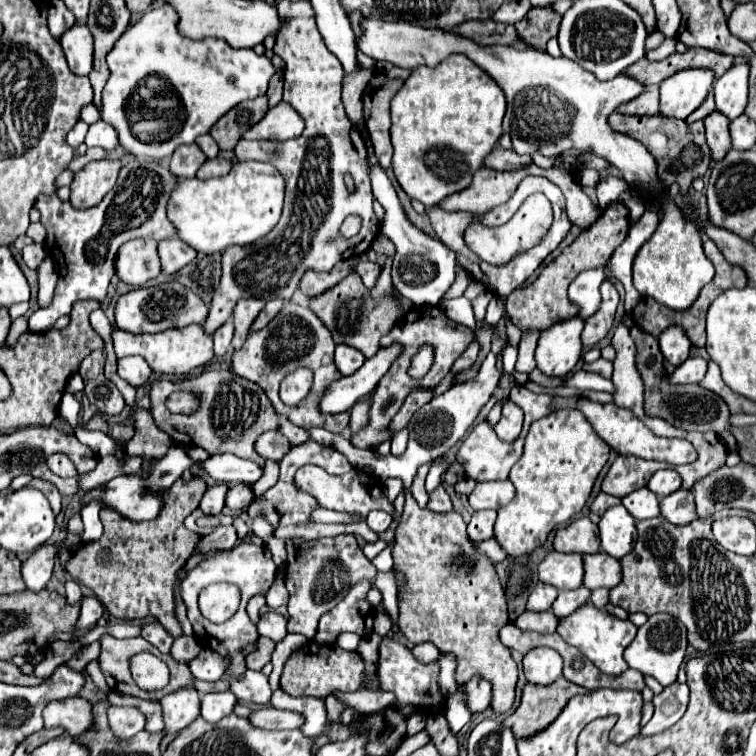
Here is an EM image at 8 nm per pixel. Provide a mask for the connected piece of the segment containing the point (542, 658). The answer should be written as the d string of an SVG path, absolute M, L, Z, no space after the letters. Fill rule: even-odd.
M548 647L530 649L524 655L522 663L524 663L524 675L528 683L548 685L562 675L562 659L558 651L552 651Z

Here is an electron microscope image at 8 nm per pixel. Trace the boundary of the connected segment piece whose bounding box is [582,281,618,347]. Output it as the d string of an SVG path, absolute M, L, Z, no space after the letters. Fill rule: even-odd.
M604 281L600 291L602 291L602 305L592 317L586 319L586 327L582 333L584 347L594 347L600 339L604 339L614 321L614 313L618 307L618 291L612 287L610 281Z

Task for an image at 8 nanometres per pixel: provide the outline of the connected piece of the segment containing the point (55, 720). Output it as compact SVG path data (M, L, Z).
M82 697L50 701L42 713L44 727L64 727L68 735L76 737L92 725L92 705Z

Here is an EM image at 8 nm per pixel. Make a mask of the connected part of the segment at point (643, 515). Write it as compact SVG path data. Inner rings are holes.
M648 487L632 491L630 495L626 495L622 499L622 505L628 509L628 513L634 519L652 519L660 513L658 511L658 497Z

